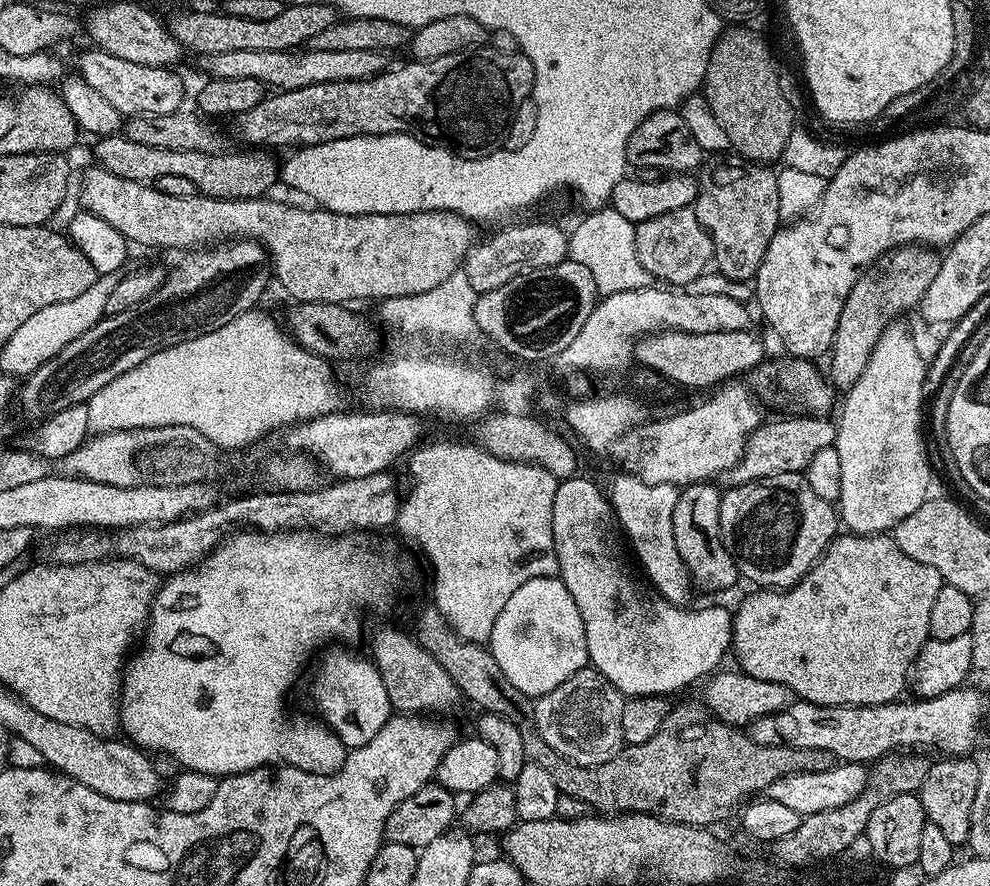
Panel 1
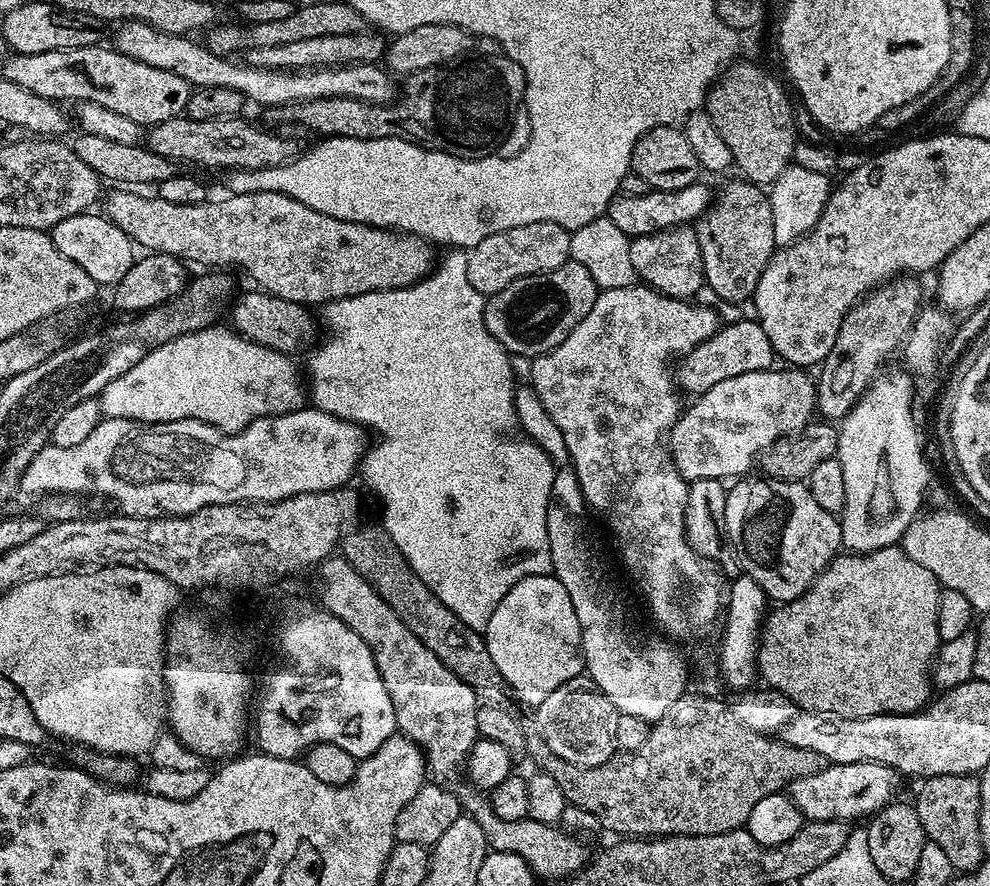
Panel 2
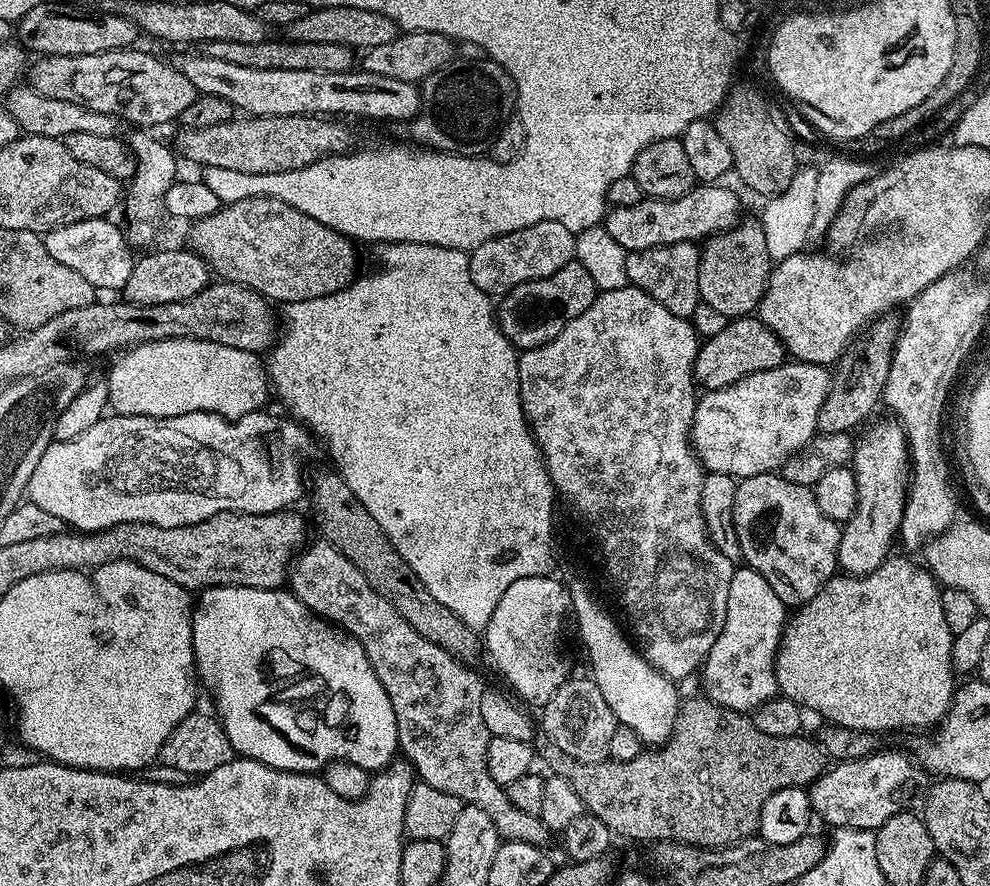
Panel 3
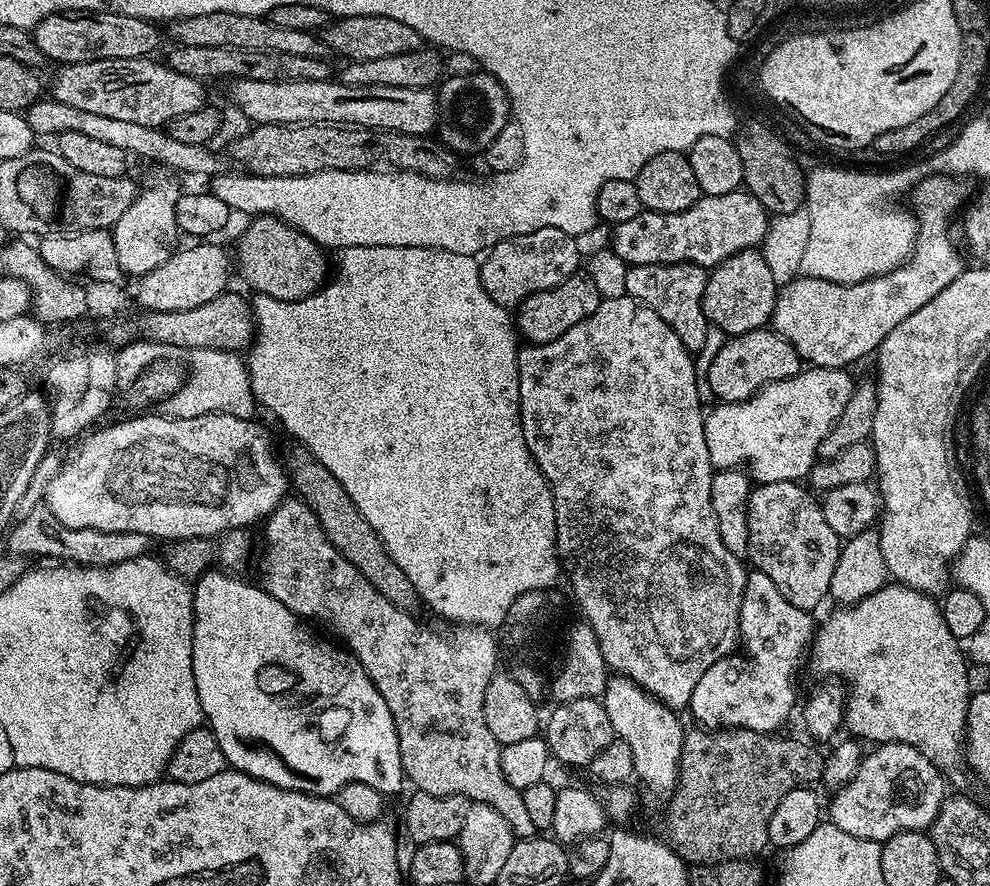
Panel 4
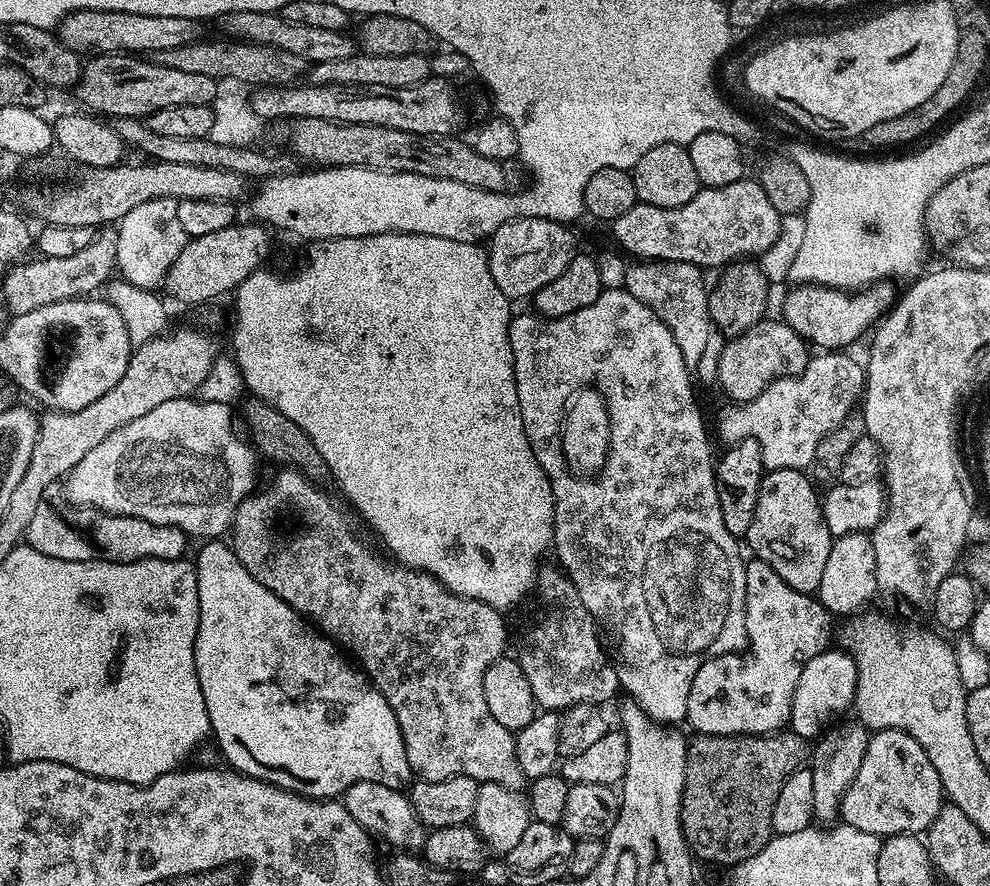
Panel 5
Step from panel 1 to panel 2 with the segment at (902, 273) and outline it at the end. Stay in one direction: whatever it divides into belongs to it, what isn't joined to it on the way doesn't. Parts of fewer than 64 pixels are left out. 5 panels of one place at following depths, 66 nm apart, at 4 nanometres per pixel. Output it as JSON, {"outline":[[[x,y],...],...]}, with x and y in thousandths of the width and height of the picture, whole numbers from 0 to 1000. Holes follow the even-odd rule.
{"outline":[[[910,309],[896,318],[890,319],[888,323],[881,326],[880,330],[877,331],[876,334],[870,334],[869,340],[867,340],[864,345],[860,350],[858,350],[855,356],[853,356],[853,362],[851,363],[851,368],[846,372],[846,381],[842,386],[842,391],[838,395],[838,400],[834,405],[832,405],[831,411],[827,412],[826,420],[828,420],[828,429],[826,424],[826,432],[824,433],[824,465],[827,466],[833,475],[836,476],[848,476],[852,474],[853,470],[860,463],[863,457],[868,454],[868,450],[871,449],[872,445],[876,439],[880,436],[882,429],[890,422],[893,410],[897,406],[897,401],[900,400],[901,396],[908,394],[910,389],[914,387],[915,380],[918,375],[921,372],[921,367],[925,363],[925,358],[929,356],[931,351],[931,342],[929,343],[929,337],[932,336],[933,330],[929,326],[929,321],[924,310],[921,309]]]}

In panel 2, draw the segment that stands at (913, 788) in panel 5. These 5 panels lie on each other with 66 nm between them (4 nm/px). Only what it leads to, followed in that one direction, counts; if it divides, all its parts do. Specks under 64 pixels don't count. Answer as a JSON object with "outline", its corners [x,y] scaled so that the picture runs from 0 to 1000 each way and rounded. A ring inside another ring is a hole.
{"outline":[[[859,860],[858,862],[837,862],[826,869],[826,874],[814,874],[814,878],[800,881],[794,896],[806,910],[813,927],[818,926],[852,926],[854,928],[872,927],[880,923],[902,906],[905,888],[910,877],[904,867],[887,860]]]}

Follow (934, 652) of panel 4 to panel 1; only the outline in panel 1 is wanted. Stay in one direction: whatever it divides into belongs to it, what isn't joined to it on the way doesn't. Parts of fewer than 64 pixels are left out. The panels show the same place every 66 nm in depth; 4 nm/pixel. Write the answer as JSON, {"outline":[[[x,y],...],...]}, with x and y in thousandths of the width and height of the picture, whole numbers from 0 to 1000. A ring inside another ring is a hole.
{"outline":[[[848,603],[836,615],[831,628],[822,640],[806,656],[801,664],[791,666],[760,666],[756,674],[741,686],[739,698],[739,730],[743,736],[746,757],[762,765],[770,765],[770,770],[790,770],[807,789],[830,797],[887,797],[908,791],[914,784],[913,775],[919,772],[919,760],[925,748],[927,738],[933,733],[933,726],[939,721],[939,688],[943,685],[943,674],[951,661],[949,649],[943,639],[935,639],[931,634],[923,634],[911,621],[907,621],[905,611],[900,604],[864,604]]]}

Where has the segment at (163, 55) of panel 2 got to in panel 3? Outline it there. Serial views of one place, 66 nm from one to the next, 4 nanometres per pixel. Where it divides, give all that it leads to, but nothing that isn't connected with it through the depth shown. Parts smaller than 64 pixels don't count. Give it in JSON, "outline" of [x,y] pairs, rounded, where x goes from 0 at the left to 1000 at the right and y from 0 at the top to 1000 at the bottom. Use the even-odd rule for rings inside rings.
{"outline":[[[209,61],[186,63],[179,67],[180,80],[188,84],[192,93],[204,108],[228,111],[235,123],[251,131],[322,131],[324,133],[352,133],[347,131],[369,131],[372,135],[409,135],[415,137],[424,125],[425,100],[414,93],[402,93],[402,88],[386,88],[386,84],[357,79],[329,84],[325,79],[257,79],[253,74],[236,74]]]}

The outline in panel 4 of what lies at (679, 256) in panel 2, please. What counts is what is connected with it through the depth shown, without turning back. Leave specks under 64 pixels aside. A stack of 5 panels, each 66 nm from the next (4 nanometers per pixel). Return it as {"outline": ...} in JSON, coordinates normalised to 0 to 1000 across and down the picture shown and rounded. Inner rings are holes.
{"outline":[[[639,298],[633,304],[631,327],[652,343],[669,363],[673,363],[689,381],[695,396],[703,400],[715,384],[717,367],[711,358],[711,328],[715,307],[705,298]]]}

